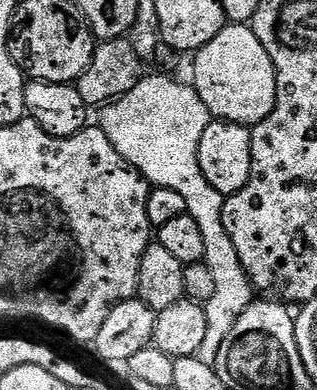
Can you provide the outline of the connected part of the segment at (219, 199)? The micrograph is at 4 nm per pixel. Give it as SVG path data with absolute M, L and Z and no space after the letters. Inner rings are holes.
M148 75L138 82L134 91L122 95L116 101L109 101L99 113L98 128L104 132L106 139L110 139L110 143L114 143L114 151L122 155L127 165L134 166L149 186L178 191L178 195L186 199L187 213L202 230L202 239L206 242L206 255L202 264L210 267L210 276L214 278L214 299L210 299L204 306L206 335L195 356L202 359L202 363L215 366L218 347L222 347L222 342L226 335L230 335L234 323L238 323L242 311L252 305L254 286L222 223L225 194L214 191L214 187L206 183L206 175L202 175L202 167L198 163L202 131L206 131L210 120L208 108L191 84L183 85L172 77Z

